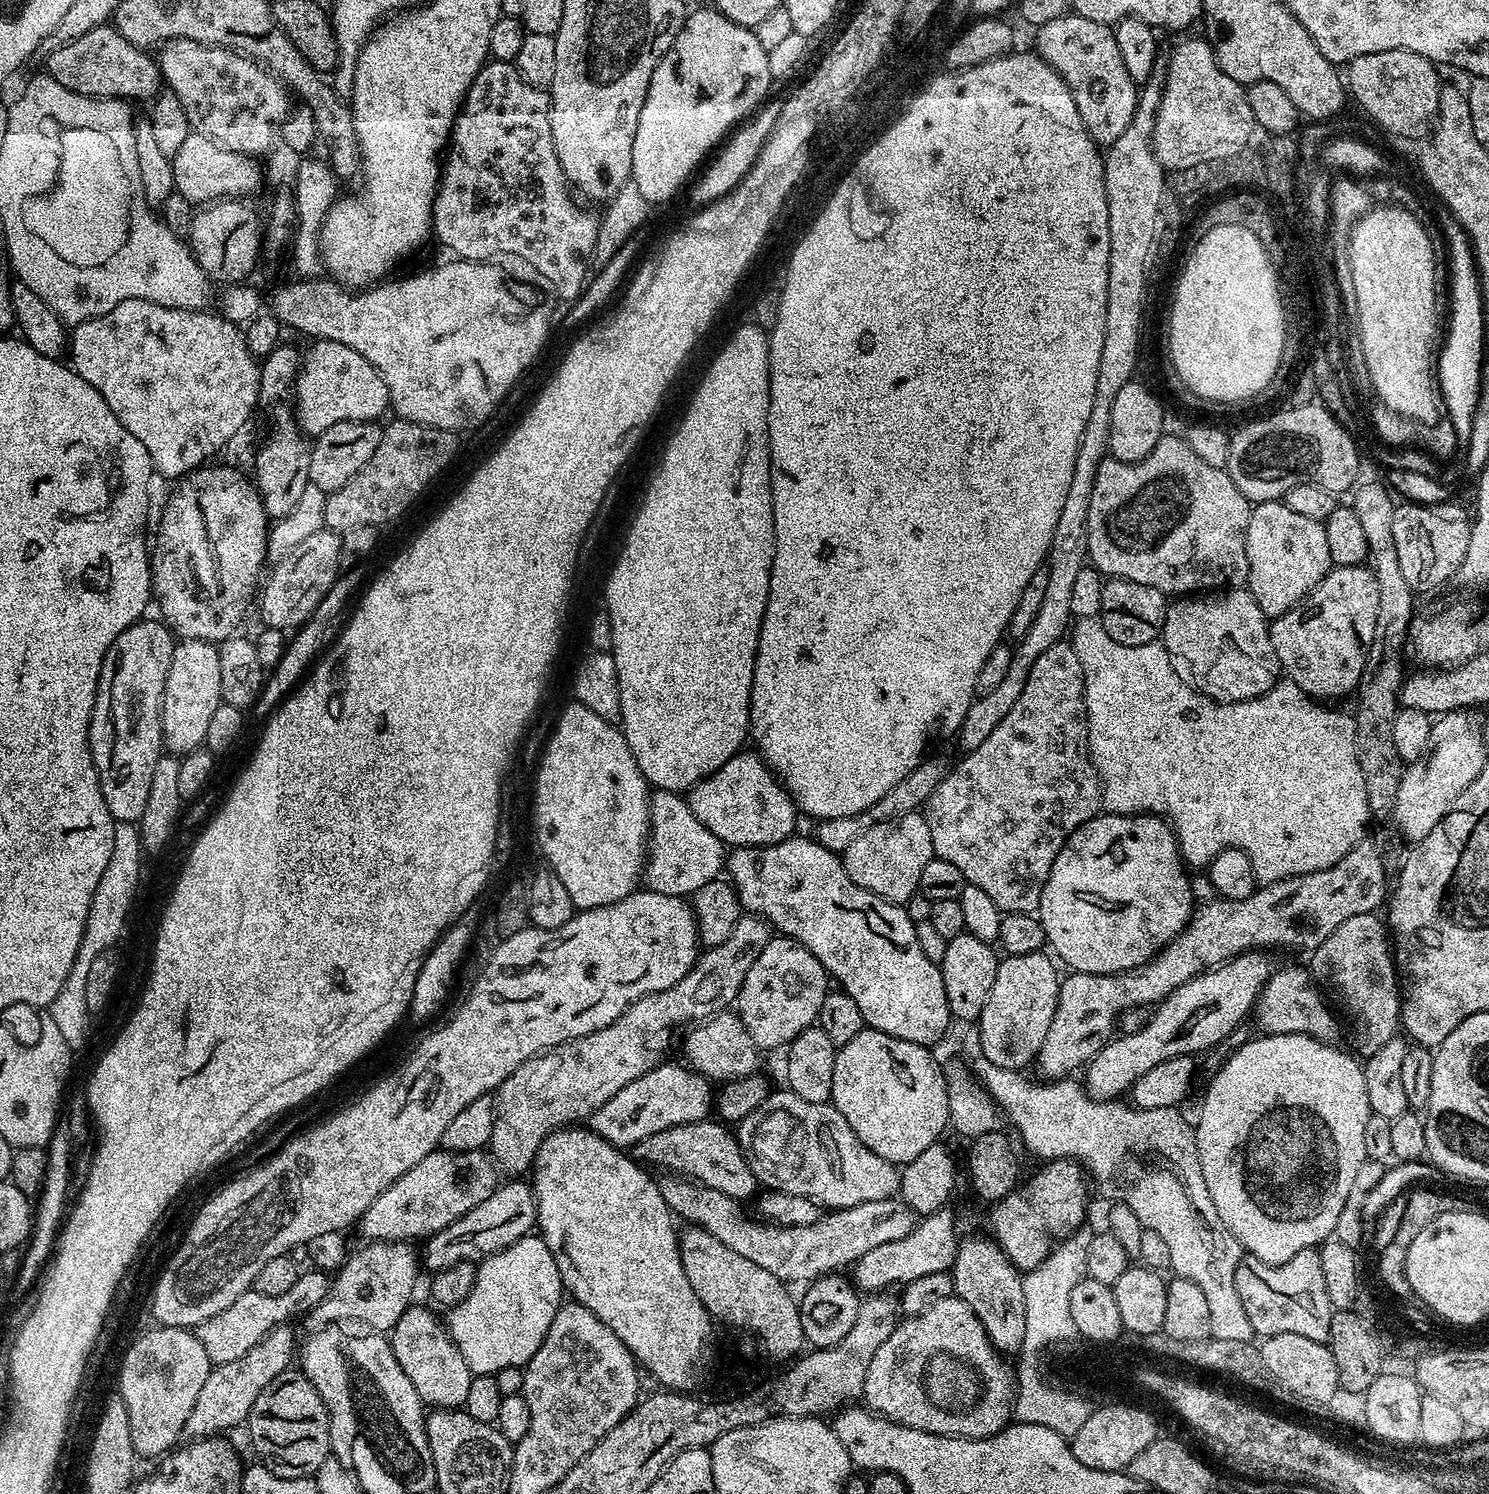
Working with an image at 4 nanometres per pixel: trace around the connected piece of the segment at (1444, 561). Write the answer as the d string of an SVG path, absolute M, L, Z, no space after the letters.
M1400 502L1396 504L1394 510L1394 547L1398 549L1398 566L1402 569L1402 575L1406 578L1406 583L1411 586L1412 591L1417 594L1423 594L1423 592L1432 592L1435 588L1440 588L1448 579L1455 577L1459 573L1462 566L1462 558L1466 558L1466 545L1470 543L1470 526L1472 525L1469 513L1464 513L1462 509L1456 504L1450 504L1451 502L1443 502L1439 504L1420 504L1411 502Z

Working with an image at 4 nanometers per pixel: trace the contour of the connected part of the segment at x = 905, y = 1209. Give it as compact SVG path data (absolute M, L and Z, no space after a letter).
M664 1174L664 1177L659 1177L658 1183L660 1185L660 1193L662 1198L666 1202L666 1206L672 1212L673 1217L686 1220L689 1225L695 1225L698 1228L701 1228L704 1231L708 1231L718 1238L718 1241L722 1242L723 1245L730 1247L737 1254L742 1254L745 1258L750 1258L751 1262L754 1262L755 1265L762 1266L763 1269L770 1271L770 1273L776 1275L783 1282L790 1282L793 1280L794 1283L803 1285L805 1282L811 1282L817 1280L820 1276L831 1276L833 1274L839 1273L841 1270L844 1270L844 1267L855 1265L858 1258L862 1258L862 1254L867 1254L870 1250L875 1250L877 1246L883 1246L885 1242L894 1242L898 1238L906 1238L906 1234L910 1234L910 1230L915 1228L918 1223L917 1213L913 1212L912 1207L908 1204L905 1204L903 1200L899 1198L882 1198L878 1202L862 1202L858 1206L850 1206L849 1208L838 1208L832 1211L829 1211L827 1214L821 1215L821 1218L818 1222L810 1222L810 1226L790 1226L789 1224L778 1224L775 1222L769 1222L763 1218L755 1218L756 1220L751 1220L750 1217L744 1213L745 1205L741 1201L730 1198L726 1194L722 1194L722 1190L714 1190L710 1186L701 1184L691 1178L681 1178L675 1174Z

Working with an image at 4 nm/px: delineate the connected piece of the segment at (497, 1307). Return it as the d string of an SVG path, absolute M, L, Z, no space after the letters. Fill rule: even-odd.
M529 1234L479 1261L474 1290L461 1304L447 1309L446 1327L475 1375L524 1368L538 1354L564 1295L564 1283L550 1246L539 1234Z

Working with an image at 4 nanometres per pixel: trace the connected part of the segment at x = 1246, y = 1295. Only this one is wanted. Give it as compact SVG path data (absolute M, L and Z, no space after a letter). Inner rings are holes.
M1316 1248L1302 1250L1294 1254L1290 1262L1281 1264L1267 1264L1245 1255L1236 1271L1236 1289L1238 1298L1242 1298L1242 1310L1246 1310L1246 1318L1250 1318L1253 1333L1261 1337L1303 1334L1314 1342L1328 1343L1334 1309L1326 1294L1322 1258Z

